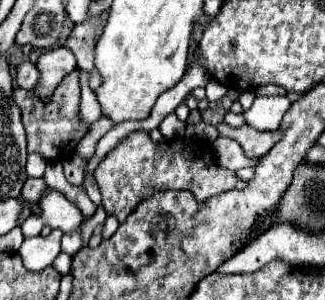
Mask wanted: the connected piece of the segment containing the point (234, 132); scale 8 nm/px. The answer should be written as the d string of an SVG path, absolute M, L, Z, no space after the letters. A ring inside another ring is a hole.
M220 123L216 126L219 136L229 137L236 140L245 157L249 159L257 159L263 157L277 141L279 141L279 131L271 131L271 133L259 133L255 129L247 129L247 125L243 127L232 128L227 127L225 123Z

